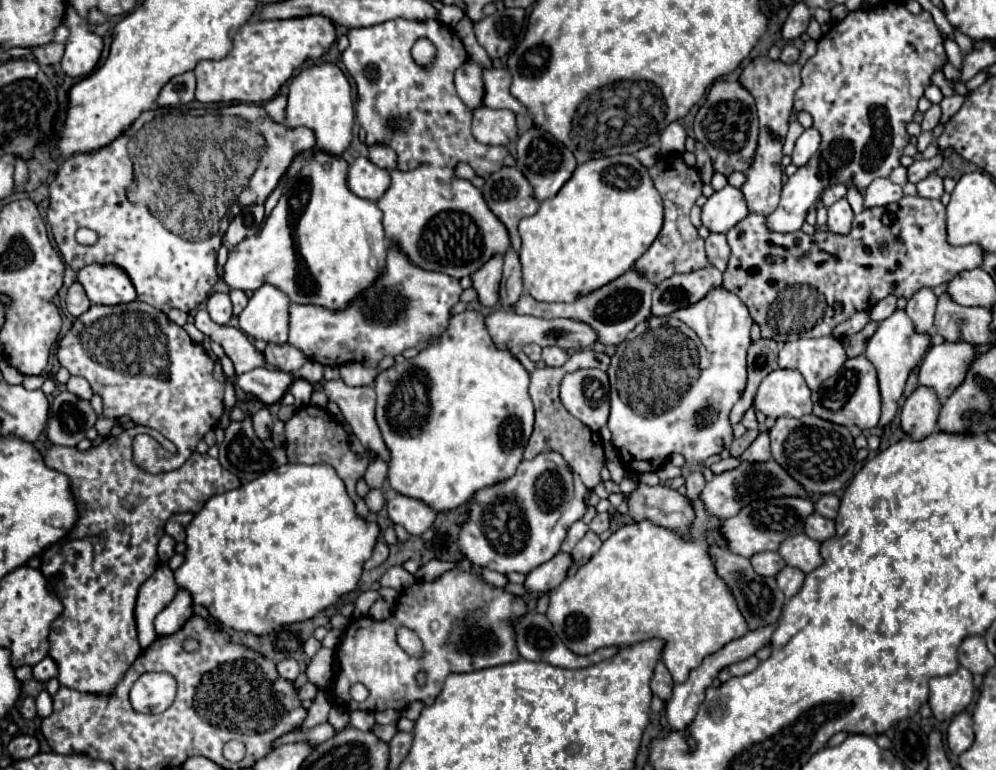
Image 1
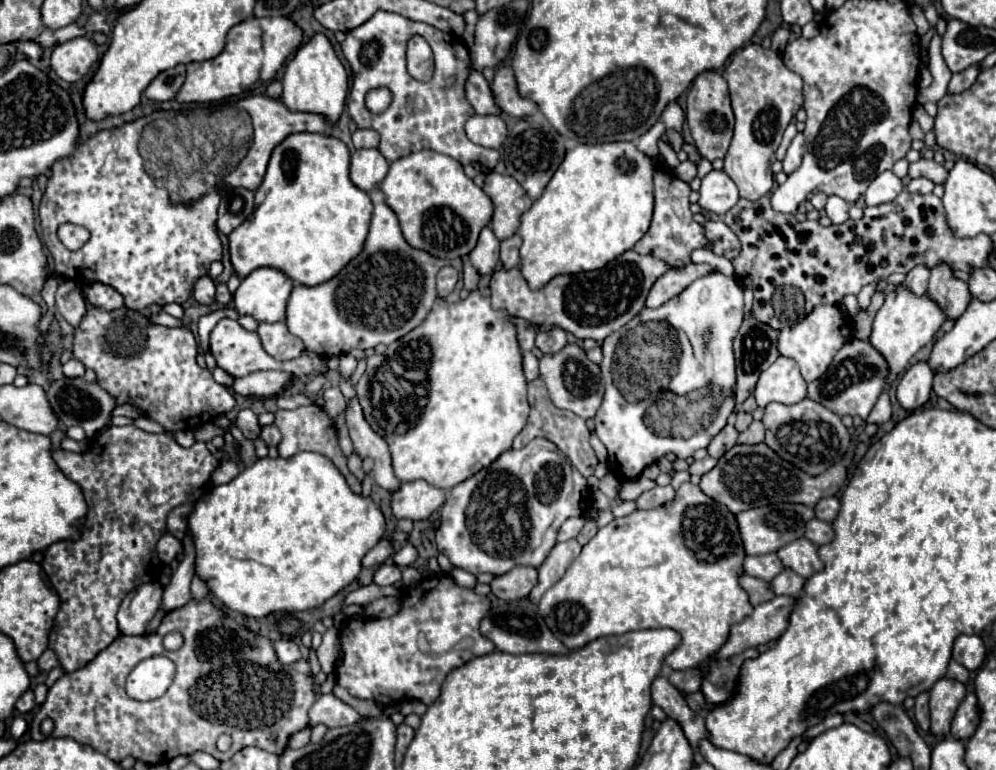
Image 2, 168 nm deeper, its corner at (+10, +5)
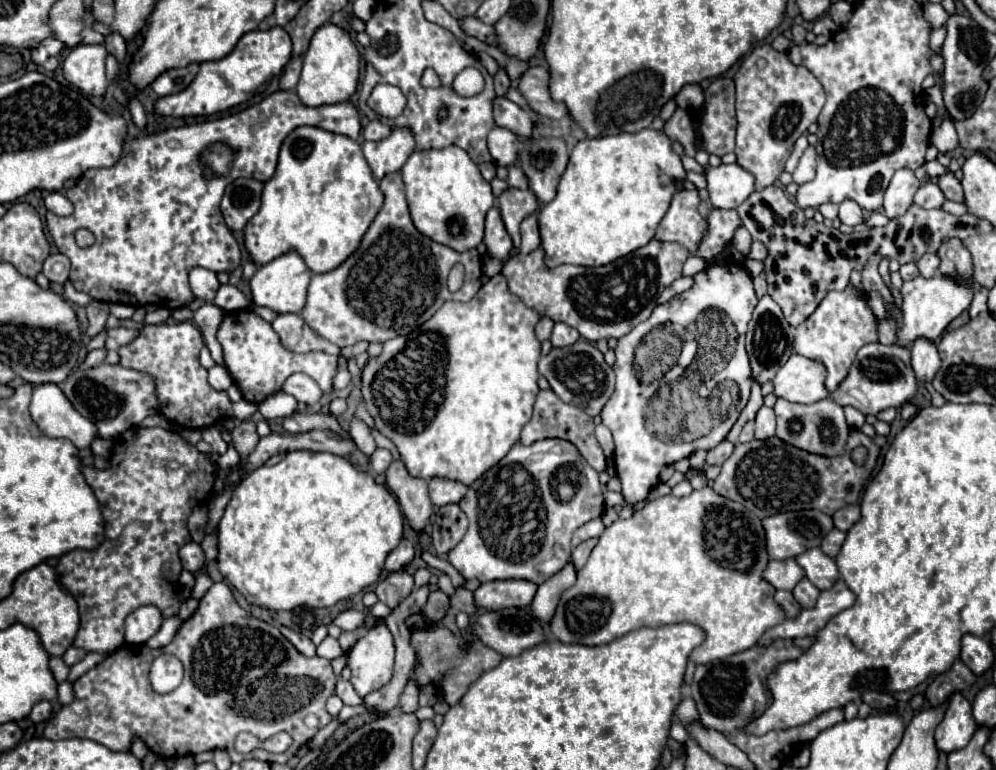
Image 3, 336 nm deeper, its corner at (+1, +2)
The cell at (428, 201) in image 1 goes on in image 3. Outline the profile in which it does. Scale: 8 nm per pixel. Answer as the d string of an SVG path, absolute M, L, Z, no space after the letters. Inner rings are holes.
M459 146L441 150L417 150L401 168L405 194L415 228L431 240L457 252L475 248L483 240L483 222L487 210L495 204L489 182L481 176L477 164Z

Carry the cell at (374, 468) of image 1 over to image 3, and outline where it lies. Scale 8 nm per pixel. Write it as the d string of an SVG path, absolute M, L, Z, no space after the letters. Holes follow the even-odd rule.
M377 448L377 450L373 452L373 456L371 456L371 470L373 470L375 474L383 474L383 472L389 468L391 462L393 462L391 452L385 450L385 448Z

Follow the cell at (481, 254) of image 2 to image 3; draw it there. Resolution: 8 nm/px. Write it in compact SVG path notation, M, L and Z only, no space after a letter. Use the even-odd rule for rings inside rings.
M493 206L485 218L485 244L487 244L489 256L499 258L499 260L507 260L509 252L513 248L511 236L507 234L507 230L503 226L501 212L497 206Z

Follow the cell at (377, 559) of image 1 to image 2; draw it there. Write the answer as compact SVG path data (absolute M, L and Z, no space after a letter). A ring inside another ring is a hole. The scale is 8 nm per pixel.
M382 537L374 549L370 549L364 559L362 559L362 567L374 567L374 565L380 565L386 561L386 557L392 553L392 543L390 539Z

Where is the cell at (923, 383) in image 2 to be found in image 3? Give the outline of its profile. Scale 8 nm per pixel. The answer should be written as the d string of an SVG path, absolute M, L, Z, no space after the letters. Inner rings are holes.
M917 338L911 344L911 366L919 382L931 382L931 378L937 374L941 366L937 344L927 338Z

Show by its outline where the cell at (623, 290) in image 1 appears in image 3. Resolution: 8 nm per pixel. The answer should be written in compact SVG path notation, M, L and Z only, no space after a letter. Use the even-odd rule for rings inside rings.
M651 240L647 246L611 262L605 266L597 266L597 268L587 268L587 266L569 266L569 264L561 264L549 270L549 266L545 264L545 250L539 246L537 250L529 252L529 254L517 254L513 258L509 258L501 270L501 274L507 278L509 282L509 290L519 296L525 306L535 308L541 316L549 316L555 322L565 322L569 326L575 326L579 330L579 334L589 340L589 342L597 342L601 338L621 338L627 332L631 332L637 324L641 324L643 320L647 320L653 312L653 308L657 306L657 298L659 294L681 276L681 268L687 260L689 252L683 244L679 242L661 242L661 240Z

